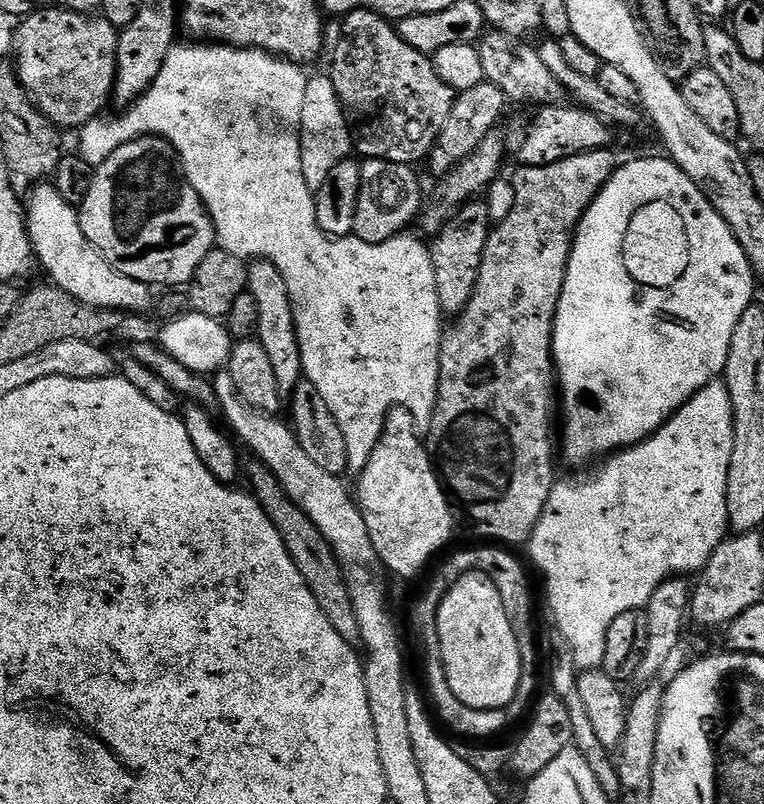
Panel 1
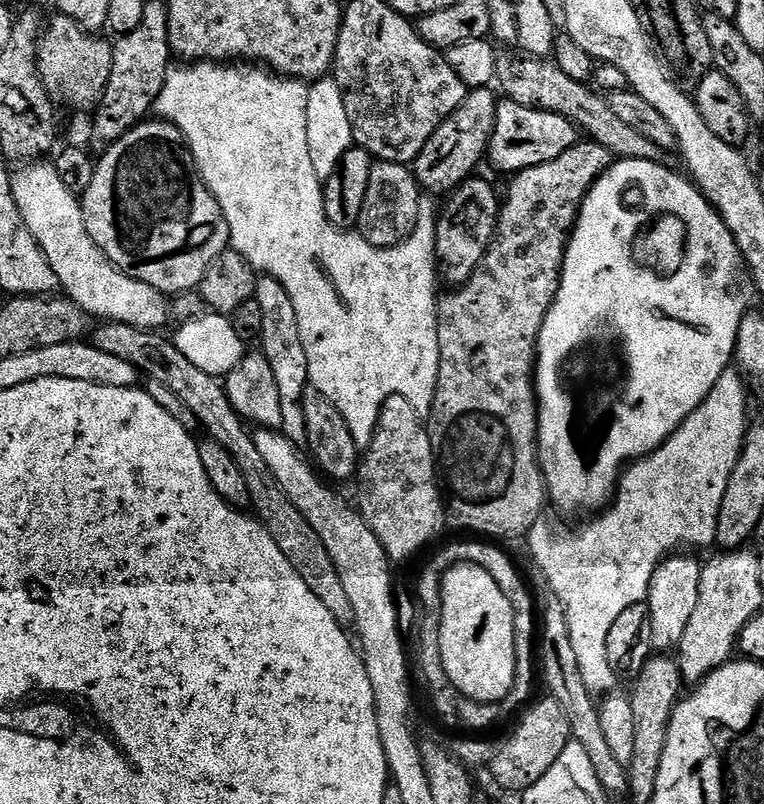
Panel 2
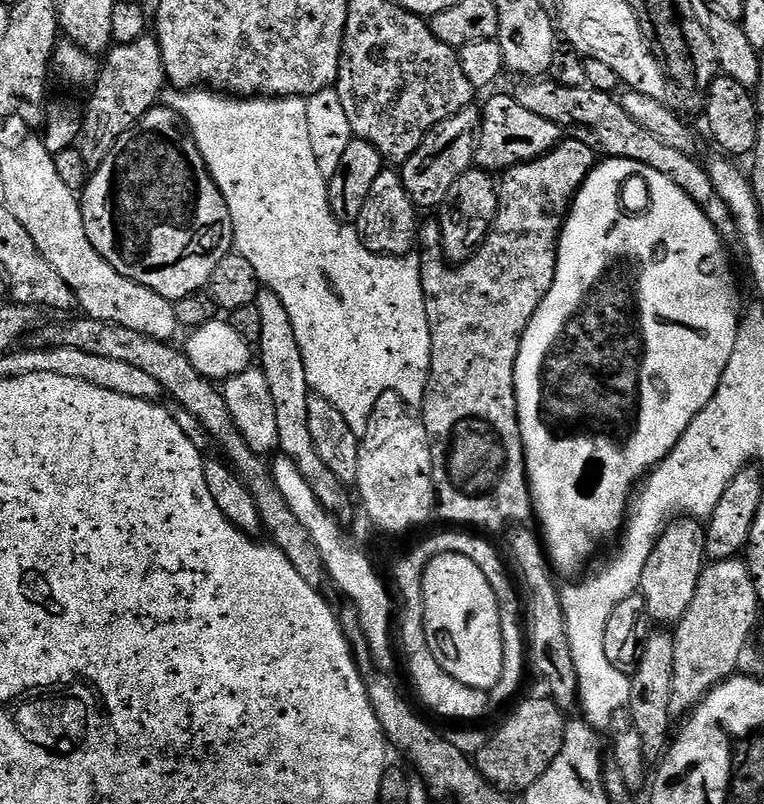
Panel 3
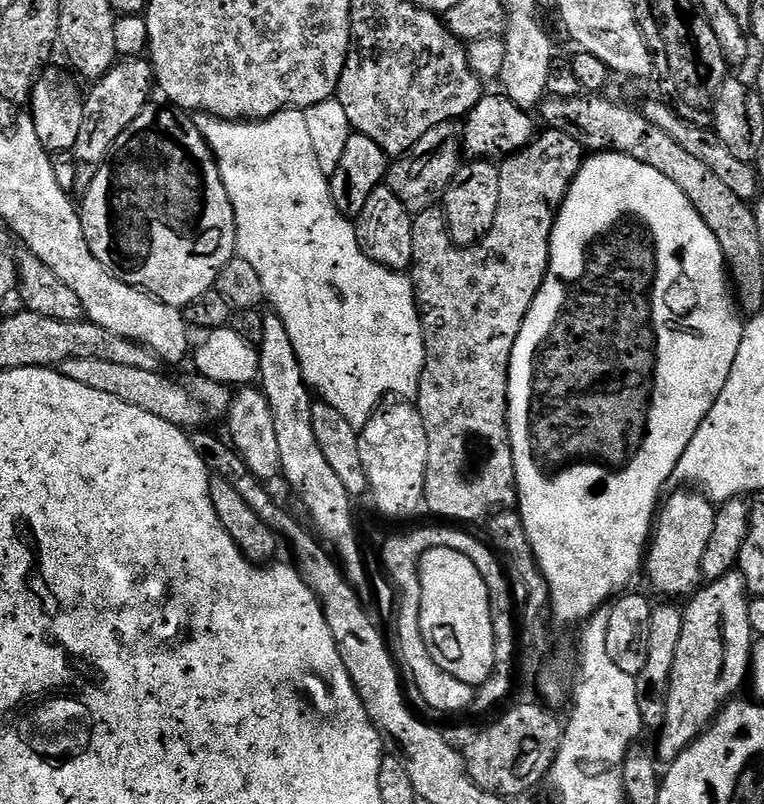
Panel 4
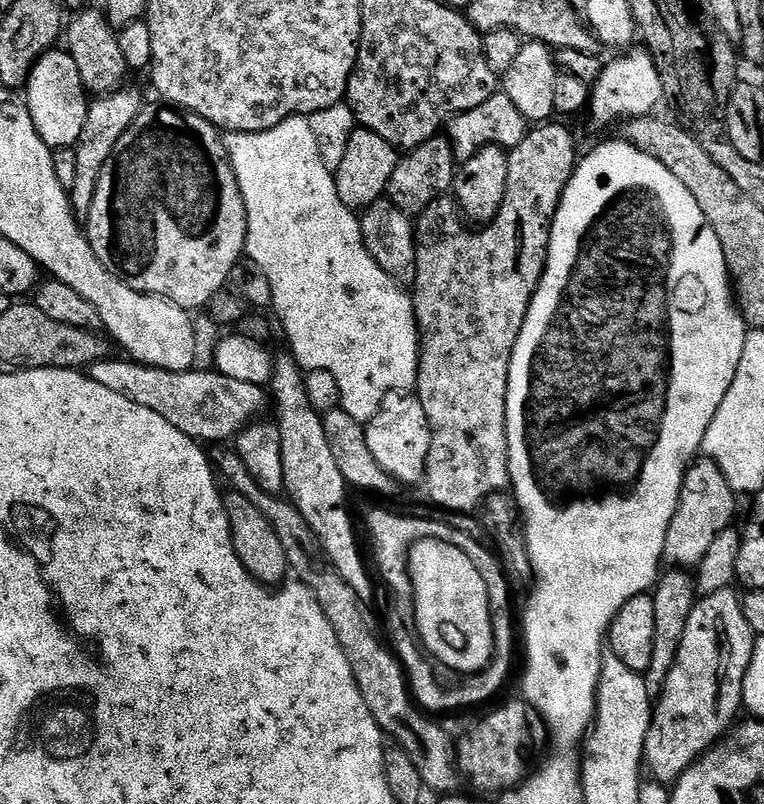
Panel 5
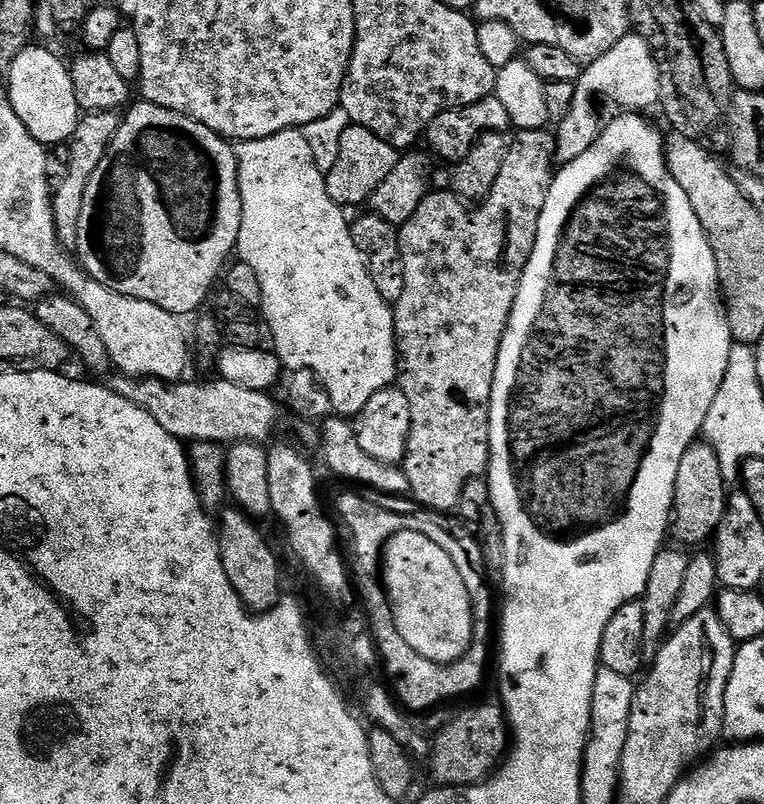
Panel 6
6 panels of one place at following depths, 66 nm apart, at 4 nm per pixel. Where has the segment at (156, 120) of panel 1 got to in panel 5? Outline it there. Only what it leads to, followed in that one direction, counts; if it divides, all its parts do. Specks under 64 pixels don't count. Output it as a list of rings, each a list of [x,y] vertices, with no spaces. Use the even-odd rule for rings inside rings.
[[[293,118],[284,120],[278,126],[274,126],[265,132],[233,132],[227,137],[226,155],[232,166],[232,173],[236,176],[236,186],[240,191],[240,198],[244,203],[246,220],[246,238],[244,250],[247,259],[256,263],[256,268],[261,277],[268,280],[269,294],[271,296],[270,308],[276,311],[280,324],[284,327],[284,336],[292,343],[290,349],[301,369],[312,372],[329,372],[336,388],[340,391],[339,407],[344,409],[350,418],[367,422],[380,411],[384,399],[393,395],[397,390],[408,390],[415,385],[416,369],[420,362],[420,340],[416,331],[416,313],[412,311],[412,297],[395,280],[388,277],[382,271],[371,253],[365,247],[360,234],[360,220],[353,209],[345,206],[336,193],[336,182],[333,173],[324,165],[324,159],[320,153],[320,143],[316,140],[313,131],[310,130],[307,119]]]

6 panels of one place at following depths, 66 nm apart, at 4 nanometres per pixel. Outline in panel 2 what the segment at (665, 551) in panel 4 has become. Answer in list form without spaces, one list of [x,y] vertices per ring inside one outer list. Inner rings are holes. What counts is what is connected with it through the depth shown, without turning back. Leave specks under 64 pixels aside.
[[[672,554],[667,560],[662,561],[656,567],[656,573],[648,587],[646,601],[650,614],[648,637],[652,643],[652,652],[656,654],[668,654],[679,649],[682,634],[686,634],[686,626],[698,606],[701,561],[698,562],[691,560],[688,556],[680,555]]]

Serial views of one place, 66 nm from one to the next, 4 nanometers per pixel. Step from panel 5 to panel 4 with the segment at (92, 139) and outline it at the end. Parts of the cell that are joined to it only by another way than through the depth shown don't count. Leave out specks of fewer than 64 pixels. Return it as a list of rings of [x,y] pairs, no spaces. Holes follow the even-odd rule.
[[[139,56],[117,59],[111,70],[89,88],[92,89],[89,92],[87,90],[83,97],[82,126],[77,142],[70,151],[72,156],[76,155],[76,188],[80,194],[87,192],[90,182],[94,182],[98,170],[110,154],[114,142],[118,142],[122,130],[126,130],[126,126],[130,126],[130,122],[134,122],[134,118],[138,118],[138,114],[142,114],[142,110],[153,99],[152,65]]]

